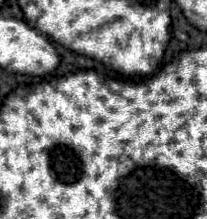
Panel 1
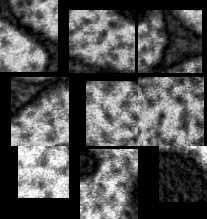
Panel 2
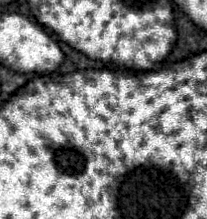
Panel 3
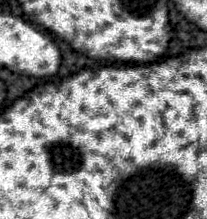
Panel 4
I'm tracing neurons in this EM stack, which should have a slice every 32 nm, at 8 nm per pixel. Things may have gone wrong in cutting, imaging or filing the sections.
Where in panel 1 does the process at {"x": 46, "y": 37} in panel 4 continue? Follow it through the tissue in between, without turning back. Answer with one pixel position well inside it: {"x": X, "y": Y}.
{"x": 3, "y": 41}

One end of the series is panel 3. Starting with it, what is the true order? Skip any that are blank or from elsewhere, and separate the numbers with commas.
3, 2, 4, 1

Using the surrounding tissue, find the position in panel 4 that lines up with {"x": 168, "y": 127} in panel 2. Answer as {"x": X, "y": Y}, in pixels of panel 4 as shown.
{"x": 176, "y": 117}

